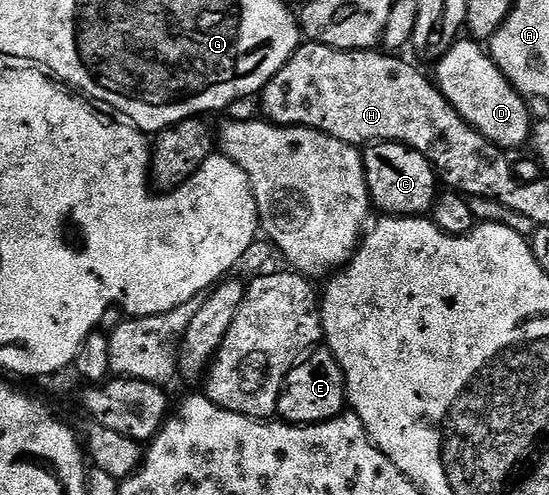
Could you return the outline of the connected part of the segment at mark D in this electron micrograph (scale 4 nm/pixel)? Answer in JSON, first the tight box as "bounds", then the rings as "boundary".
{"bounds":[433,39,533,151],"boundary":[[[460,39],[449,47],[449,51],[438,61],[434,62],[433,80],[445,95],[445,99],[459,114],[466,119],[474,129],[485,139],[489,139],[504,151],[519,149],[523,144],[530,142],[533,137],[533,116],[528,98],[515,90],[511,80],[497,67],[497,63],[491,58],[490,52],[480,42],[474,39]]]}

